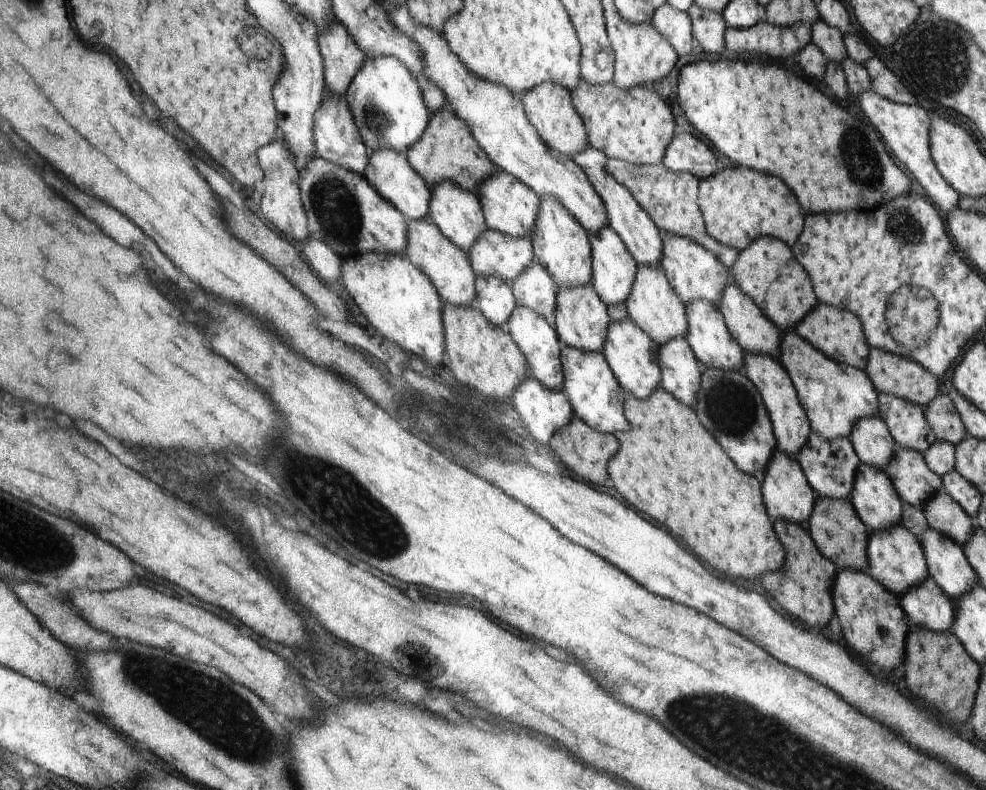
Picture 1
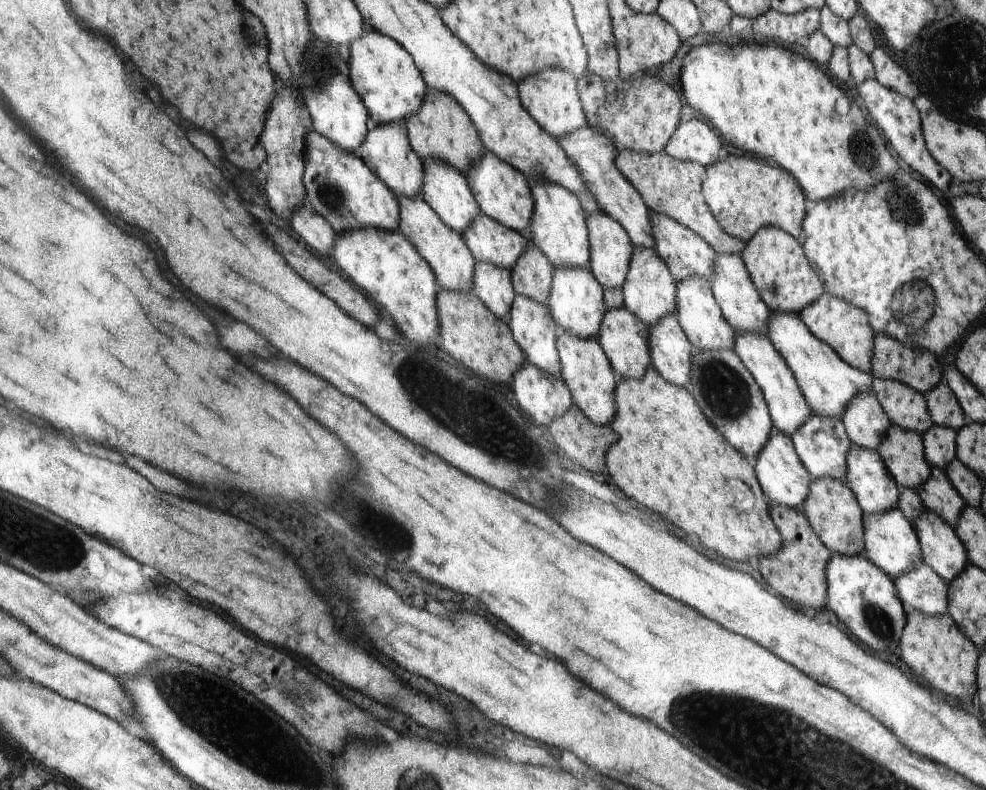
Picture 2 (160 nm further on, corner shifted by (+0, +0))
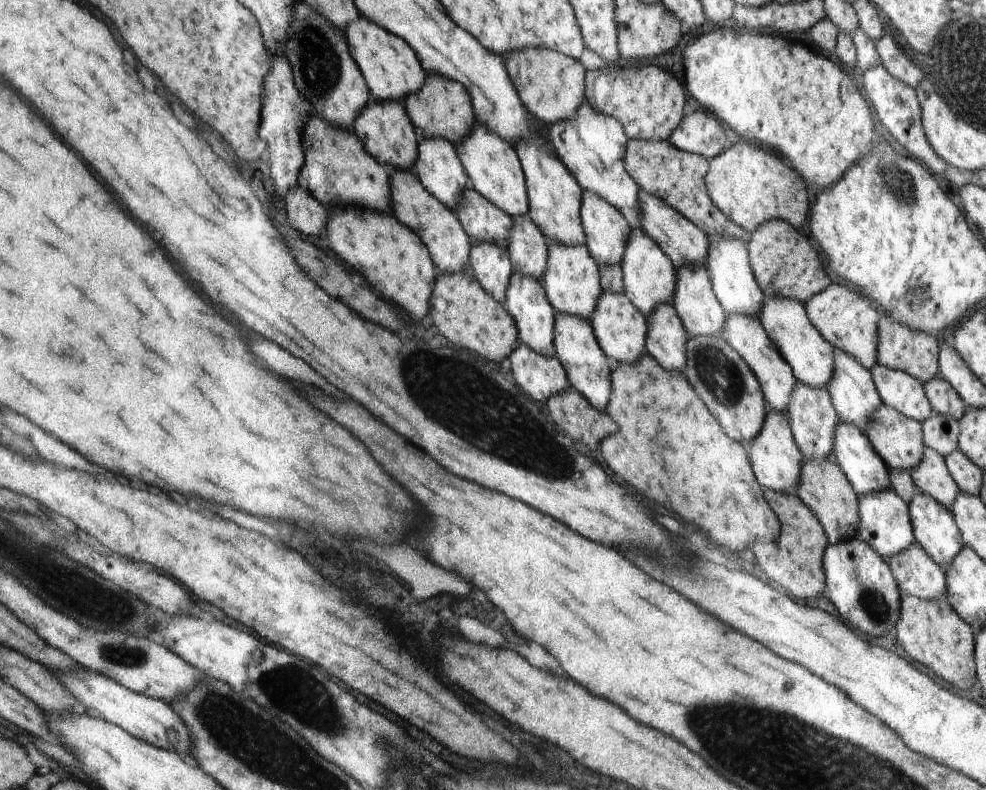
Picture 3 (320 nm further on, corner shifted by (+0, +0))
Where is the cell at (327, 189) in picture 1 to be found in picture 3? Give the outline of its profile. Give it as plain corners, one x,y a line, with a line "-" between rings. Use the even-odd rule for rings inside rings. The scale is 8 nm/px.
316,114
305,126
302,146
305,161
300,172
301,181
327,210
352,208
386,213
384,208
391,199
388,174
384,165
380,166
368,153
353,130
332,126

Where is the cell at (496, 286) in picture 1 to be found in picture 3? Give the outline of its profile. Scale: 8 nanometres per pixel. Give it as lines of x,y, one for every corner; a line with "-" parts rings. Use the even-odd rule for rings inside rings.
484,241
473,246
470,271
488,294
498,302
504,302
510,286
512,262
507,247

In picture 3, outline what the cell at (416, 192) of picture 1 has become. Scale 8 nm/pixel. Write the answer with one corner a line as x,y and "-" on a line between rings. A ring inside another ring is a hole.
370,100
352,130
361,139
368,153
383,165
406,170
414,166
419,154
419,144
416,144
414,126
403,101

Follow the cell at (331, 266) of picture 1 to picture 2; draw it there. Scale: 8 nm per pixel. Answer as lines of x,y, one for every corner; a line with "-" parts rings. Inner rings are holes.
303,205
302,208
298,209
293,214
290,224
292,224
296,234
312,250
315,250
315,253
331,255
336,234
330,223
309,205

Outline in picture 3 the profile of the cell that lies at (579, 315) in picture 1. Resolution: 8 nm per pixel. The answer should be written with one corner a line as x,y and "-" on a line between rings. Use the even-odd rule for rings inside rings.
546,240
548,260
541,276
549,301
556,308
556,314
566,313
590,320
602,298
601,275
597,261
584,245
567,245

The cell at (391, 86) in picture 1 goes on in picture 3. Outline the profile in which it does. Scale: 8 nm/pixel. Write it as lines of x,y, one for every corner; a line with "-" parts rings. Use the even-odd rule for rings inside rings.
361,17
344,31
350,56
358,65
373,100
403,101
409,94
417,93
425,84
426,72
420,63
420,57
405,39
366,17

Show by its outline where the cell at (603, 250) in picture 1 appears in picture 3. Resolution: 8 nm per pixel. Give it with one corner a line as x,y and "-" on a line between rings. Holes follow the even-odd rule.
585,191
581,210
590,254
597,264
620,265
630,241
632,227
628,219
599,194

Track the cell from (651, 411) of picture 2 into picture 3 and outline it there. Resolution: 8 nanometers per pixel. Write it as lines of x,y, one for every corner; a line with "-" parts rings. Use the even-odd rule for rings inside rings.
647,352
636,363
616,363
607,408
610,408
606,410
610,418
622,426
622,434
606,438
600,452
614,474
632,486
640,496
660,502
684,520
694,522
698,528
708,532
712,542
722,546
728,544
732,552
742,550
744,542
748,544
760,536
772,540
779,536
781,521
769,501
764,500
762,488
750,470
751,462
748,462
744,448
724,434
716,418
706,410
704,402
696,396
682,374
666,372
665,367

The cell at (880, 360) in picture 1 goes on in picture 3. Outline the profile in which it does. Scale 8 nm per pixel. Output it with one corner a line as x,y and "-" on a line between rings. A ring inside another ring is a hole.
880,314
878,319
879,343
877,346
877,362
891,369
901,370
917,378
922,384
939,374
939,345
941,339
928,333
920,333
909,329
894,317

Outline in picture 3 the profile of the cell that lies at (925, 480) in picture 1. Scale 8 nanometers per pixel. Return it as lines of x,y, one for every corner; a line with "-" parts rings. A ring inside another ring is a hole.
882,403
869,416
864,433
888,468
906,469
909,471
921,461
922,453
925,449
921,422
904,417
902,413
899,413
895,408
889,407
887,404

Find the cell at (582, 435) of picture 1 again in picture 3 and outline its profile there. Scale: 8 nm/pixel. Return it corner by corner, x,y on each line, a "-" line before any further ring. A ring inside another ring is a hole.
572,385
545,404
550,407
551,418
564,434
575,441
584,442
590,450
598,448
606,436
618,432
616,422
606,412
594,407

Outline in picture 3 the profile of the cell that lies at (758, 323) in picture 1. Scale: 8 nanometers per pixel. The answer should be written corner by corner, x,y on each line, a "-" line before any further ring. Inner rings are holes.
711,236
707,270
712,280
714,294
720,300
727,316
732,313
758,315
765,300
765,293
757,282
749,259
749,245
732,237

